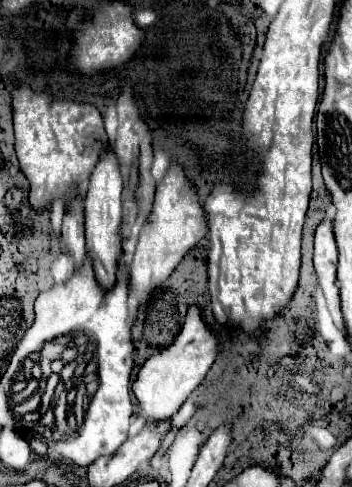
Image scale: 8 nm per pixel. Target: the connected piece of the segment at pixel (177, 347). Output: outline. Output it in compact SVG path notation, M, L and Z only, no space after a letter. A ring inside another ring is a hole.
M193 305L187 313L185 325L177 335L177 339L167 349L149 357L141 367L133 383L133 393L137 397L137 407L133 415L145 417L151 423L171 419L179 411L179 407L185 403L185 399L195 391L195 387L203 381L205 373L215 361L215 355L217 355L217 339L205 327L205 323L201 321L199 309Z

